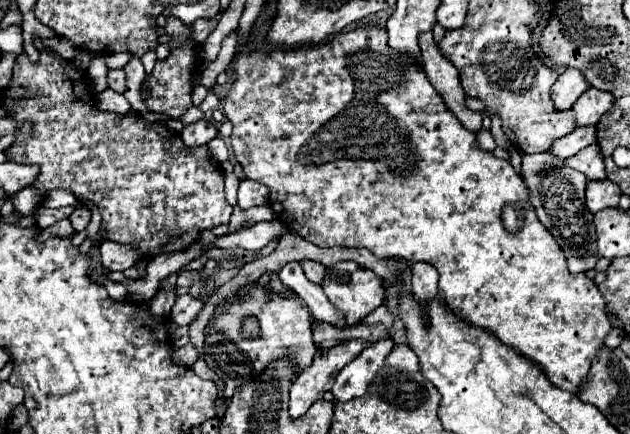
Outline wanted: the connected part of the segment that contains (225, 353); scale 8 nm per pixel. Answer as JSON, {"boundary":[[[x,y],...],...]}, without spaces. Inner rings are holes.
{"boundary":[[[247,282],[235,294],[227,296],[225,300],[219,300],[215,310],[217,318],[205,330],[203,360],[217,374],[217,378],[225,382],[223,390],[225,398],[231,398],[237,386],[241,386],[255,374],[261,374],[275,360],[289,358],[295,362],[299,372],[311,366],[313,354],[317,352],[315,342],[311,338],[311,312],[299,296],[287,298],[281,292],[273,290],[271,286],[259,286],[257,282]],[[229,298],[235,298],[235,302],[227,304]],[[245,318],[255,318],[259,322],[261,328],[259,338],[249,338],[241,334]]]}

